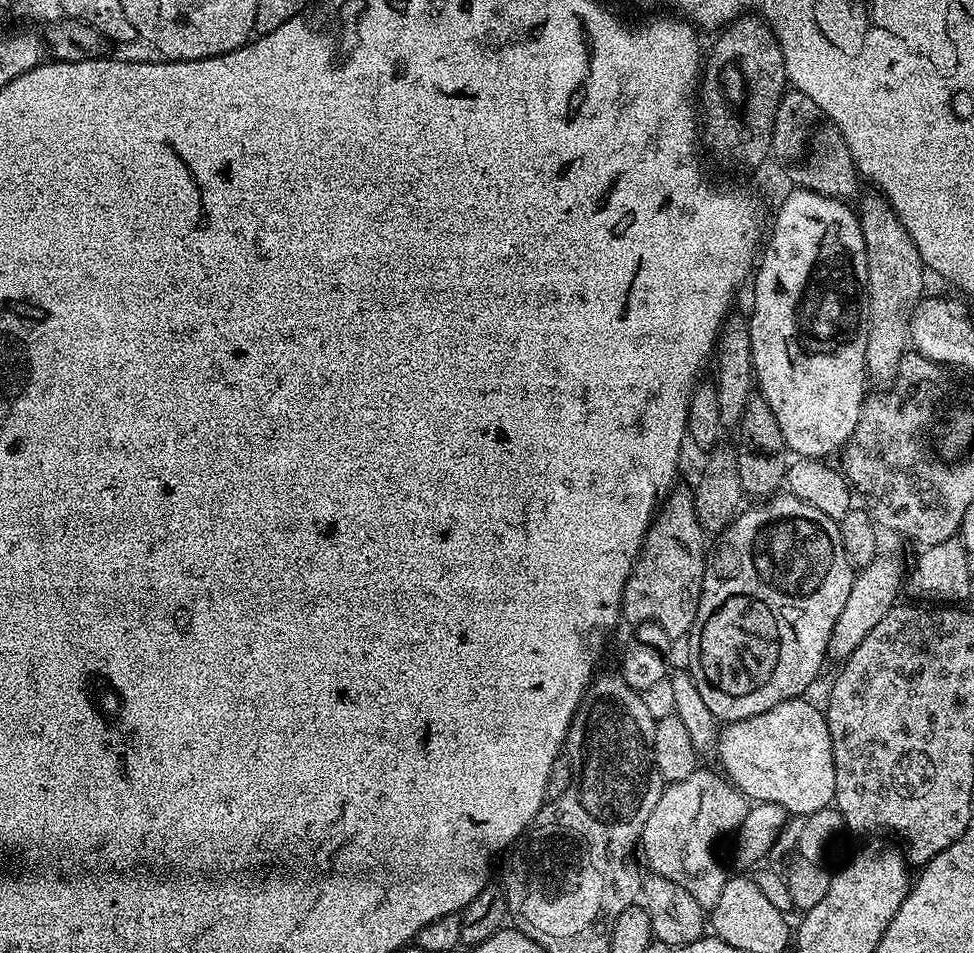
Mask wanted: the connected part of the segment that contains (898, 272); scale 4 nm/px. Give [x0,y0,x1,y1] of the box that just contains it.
[858,194,926,385]

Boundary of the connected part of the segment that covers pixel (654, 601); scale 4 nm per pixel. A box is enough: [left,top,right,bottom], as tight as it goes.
[620,487,706,638]

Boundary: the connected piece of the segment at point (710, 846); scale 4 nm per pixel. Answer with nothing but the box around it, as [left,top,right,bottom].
[639,770,750,910]

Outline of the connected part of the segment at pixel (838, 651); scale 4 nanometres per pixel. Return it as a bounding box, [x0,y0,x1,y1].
[828,555,906,662]

